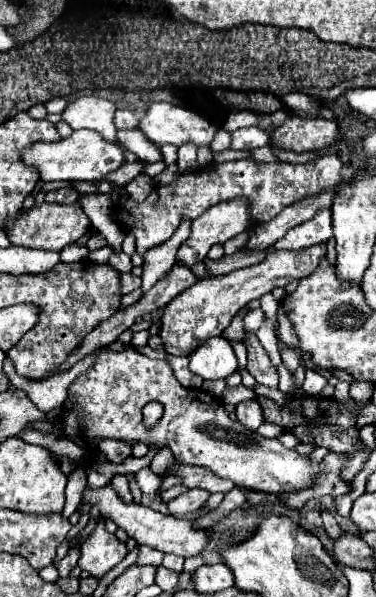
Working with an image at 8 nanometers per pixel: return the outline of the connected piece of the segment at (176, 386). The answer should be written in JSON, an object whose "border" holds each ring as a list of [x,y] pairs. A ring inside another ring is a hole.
{"border":[[[100,350],[96,356],[96,362],[70,384],[68,400],[70,400],[70,406],[62,414],[62,424],[64,424],[62,432],[68,440],[72,440],[84,448],[86,460],[94,460],[98,456],[98,442],[104,438],[116,438],[130,446],[136,442],[144,442],[146,446],[154,446],[158,450],[168,446],[178,462],[192,464],[192,466],[204,466],[204,468],[212,470],[214,474],[218,474],[220,478],[228,478],[228,480],[236,482],[240,488],[272,492],[272,494],[302,490],[302,488],[310,486],[310,482],[320,472],[320,466],[312,466],[306,456],[300,456],[296,450],[284,448],[276,438],[274,440],[262,438],[260,434],[248,430],[240,422],[230,420],[228,412],[224,410],[224,404],[216,396],[212,396],[204,390],[184,388],[176,380],[168,362],[150,360],[136,350],[120,350],[120,352]],[[150,400],[160,402],[164,406],[164,416],[152,430],[146,430],[142,424],[142,408]]]}

